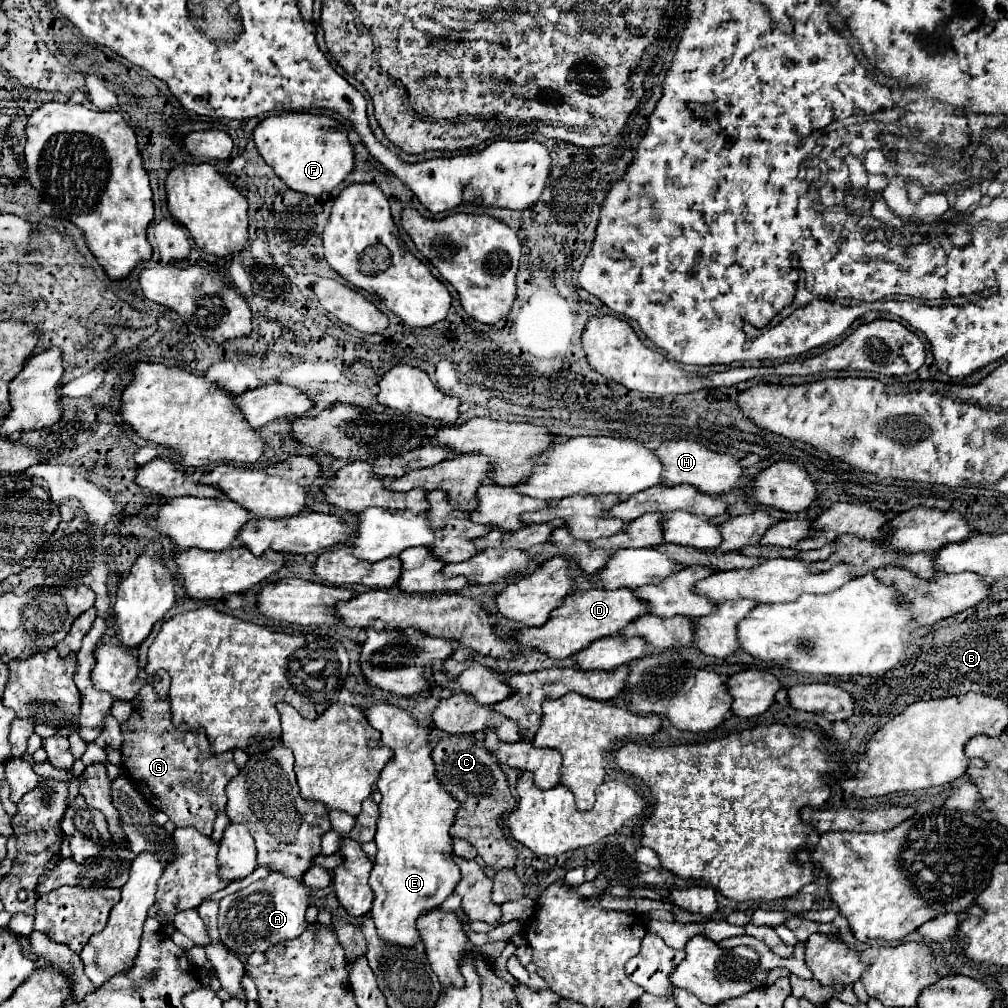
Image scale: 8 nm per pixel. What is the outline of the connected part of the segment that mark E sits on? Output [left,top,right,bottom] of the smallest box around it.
[364,702,460,946]

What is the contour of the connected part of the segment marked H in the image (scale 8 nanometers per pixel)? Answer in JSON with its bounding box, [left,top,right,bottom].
[656,440,744,494]

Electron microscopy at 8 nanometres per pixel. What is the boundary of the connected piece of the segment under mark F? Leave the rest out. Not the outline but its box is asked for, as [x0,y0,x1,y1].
[254,112,354,194]

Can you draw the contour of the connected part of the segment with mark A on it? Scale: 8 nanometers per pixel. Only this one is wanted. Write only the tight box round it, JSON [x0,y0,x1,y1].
[218,874,308,954]

